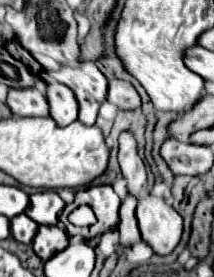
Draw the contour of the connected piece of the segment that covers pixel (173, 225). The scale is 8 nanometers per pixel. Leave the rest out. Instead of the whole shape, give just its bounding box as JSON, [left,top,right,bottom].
[136,194,182,256]

